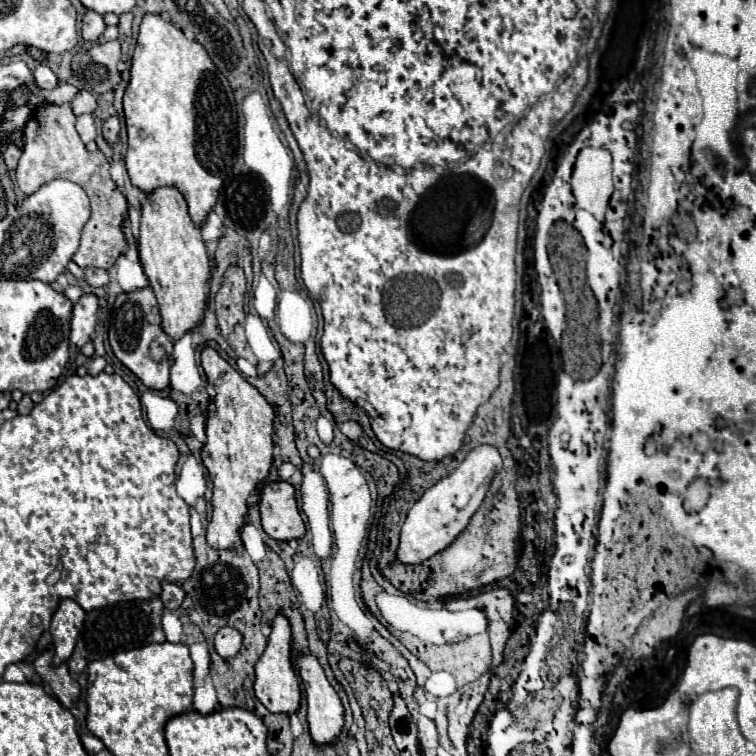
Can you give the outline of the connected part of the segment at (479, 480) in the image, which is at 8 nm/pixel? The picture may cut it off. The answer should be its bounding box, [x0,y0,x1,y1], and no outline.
[398,445,502,563]

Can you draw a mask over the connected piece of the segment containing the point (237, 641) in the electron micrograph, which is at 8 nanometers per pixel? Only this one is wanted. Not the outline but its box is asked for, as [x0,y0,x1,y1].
[214,627,242,657]

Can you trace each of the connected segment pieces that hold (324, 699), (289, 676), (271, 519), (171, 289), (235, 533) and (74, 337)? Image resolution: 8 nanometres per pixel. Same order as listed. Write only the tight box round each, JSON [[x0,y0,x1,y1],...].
[[298,655,344,749],[254,611,300,713],[260,481,306,541],[140,187,210,341],[202,347,274,549],[70,295,98,349]]

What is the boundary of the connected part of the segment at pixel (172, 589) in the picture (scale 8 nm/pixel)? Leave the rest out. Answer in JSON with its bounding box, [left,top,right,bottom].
[160,581,184,611]

